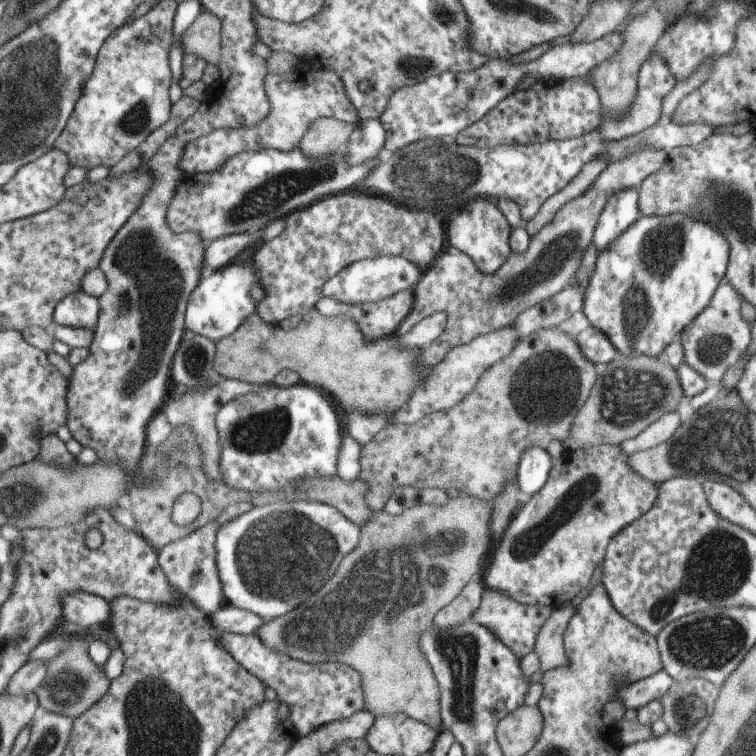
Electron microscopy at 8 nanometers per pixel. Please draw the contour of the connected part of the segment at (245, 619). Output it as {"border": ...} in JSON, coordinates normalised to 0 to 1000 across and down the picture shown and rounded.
{"border":[[[296,799],[280,813],[283,828],[295,837],[335,840],[351,824],[337,810],[325,808],[306,799]]]}

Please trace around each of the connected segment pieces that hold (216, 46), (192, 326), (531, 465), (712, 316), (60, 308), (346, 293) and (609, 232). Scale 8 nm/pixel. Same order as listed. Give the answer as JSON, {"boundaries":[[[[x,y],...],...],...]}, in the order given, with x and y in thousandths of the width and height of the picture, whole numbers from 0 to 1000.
{"boundaries":[[[[269,13],[238,53],[243,71],[258,73],[290,90],[294,81],[294,26]]],[[[335,343],[321,349],[303,351],[296,356],[269,365],[265,376],[253,388],[246,407],[246,434],[274,443],[284,452],[306,444],[329,417],[339,411],[340,399],[332,394],[332,378],[343,376]]],[[[713,589],[698,590],[688,601],[687,615],[683,616],[681,638],[692,653],[690,663],[718,643],[730,612],[726,601]]],[[[960,372],[948,378],[947,389],[931,410],[918,422],[911,437],[905,437],[897,451],[901,452],[903,479],[921,489],[937,508],[948,507],[954,497],[970,484],[991,455],[992,431],[980,421],[980,394]]],[[[107,384],[86,392],[71,410],[73,430],[115,433],[127,437],[132,399],[127,392]]],[[[503,339],[480,343],[478,347],[466,347],[464,351],[451,356],[448,361],[434,368],[425,393],[444,397],[458,403],[480,403],[507,398],[508,394],[520,393],[524,388],[549,382],[549,373],[560,365],[560,360],[549,353],[544,344],[529,339]]],[[[821,250],[804,262],[782,315],[791,331],[790,336],[807,320],[813,320],[815,315],[840,294],[843,266],[843,250]]]]}

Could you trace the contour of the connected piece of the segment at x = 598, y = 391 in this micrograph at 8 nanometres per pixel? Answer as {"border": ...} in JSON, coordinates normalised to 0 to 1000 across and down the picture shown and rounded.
{"border":[[[816,471],[810,478],[787,484],[788,505],[776,529],[755,561],[753,581],[742,585],[745,599],[790,589],[817,589],[821,583],[837,579],[876,548],[888,546],[902,525],[902,516],[894,492],[876,475],[844,471],[829,475]]]}

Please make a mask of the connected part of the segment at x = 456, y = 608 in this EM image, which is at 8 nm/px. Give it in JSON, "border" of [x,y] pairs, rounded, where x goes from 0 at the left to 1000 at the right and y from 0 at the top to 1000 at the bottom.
{"border":[[[626,766],[604,784],[604,788],[598,795],[594,795],[593,800],[579,807],[570,820],[578,833],[601,829],[622,820],[623,811],[628,811],[635,799],[635,788],[642,779],[639,774],[636,767]]]}

